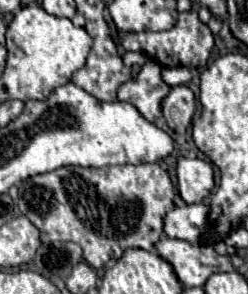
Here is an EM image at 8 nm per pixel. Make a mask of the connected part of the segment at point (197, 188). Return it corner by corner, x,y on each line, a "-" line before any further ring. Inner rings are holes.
178,159
178,193
186,203
204,203
214,187
212,167
204,159

